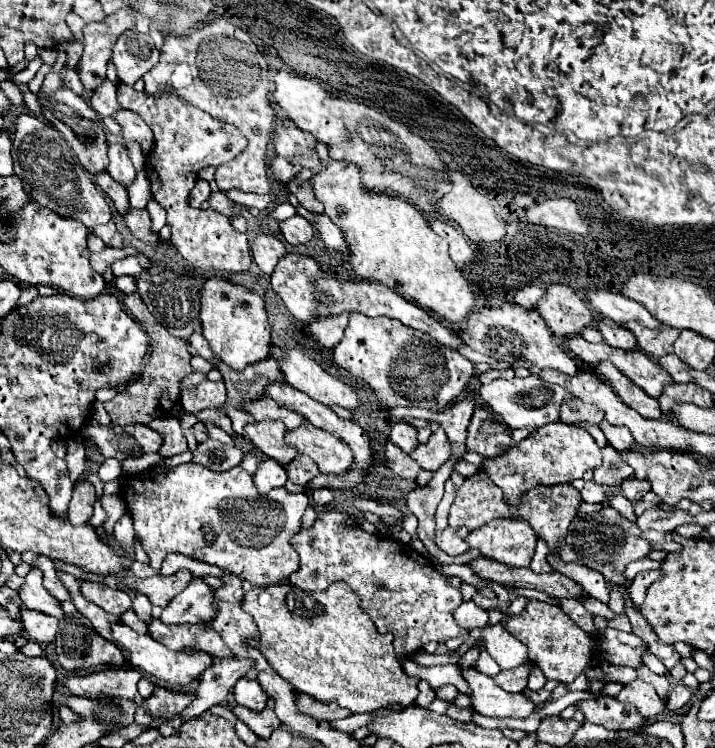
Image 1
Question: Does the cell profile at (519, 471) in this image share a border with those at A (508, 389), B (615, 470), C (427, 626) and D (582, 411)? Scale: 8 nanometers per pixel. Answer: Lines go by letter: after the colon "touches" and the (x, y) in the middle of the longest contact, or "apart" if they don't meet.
A: touches (546, 424)
B: touches (601, 458)
C: apart
D: touches (569, 423)

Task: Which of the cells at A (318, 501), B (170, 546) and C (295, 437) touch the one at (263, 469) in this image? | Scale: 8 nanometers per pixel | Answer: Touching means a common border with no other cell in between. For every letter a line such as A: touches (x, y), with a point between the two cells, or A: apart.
A: apart
B: touches (260, 491)
C: apart

